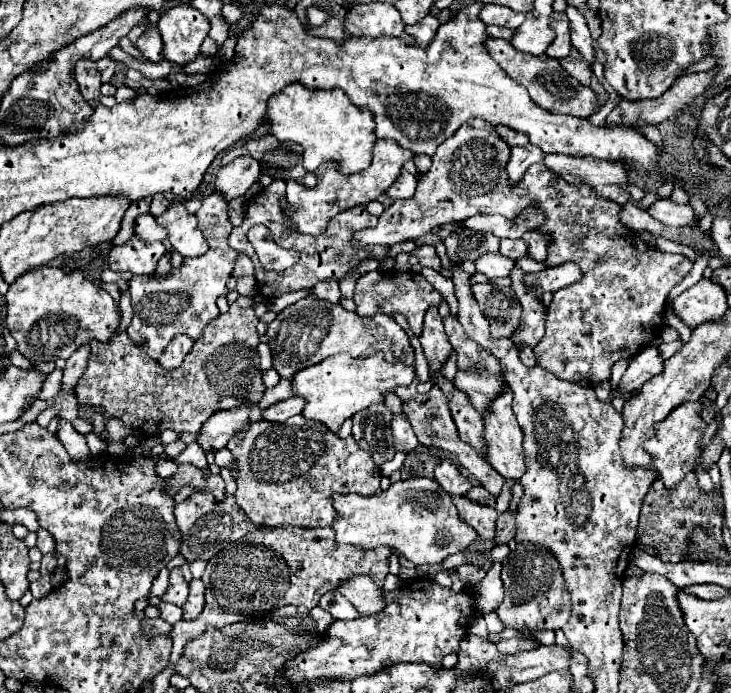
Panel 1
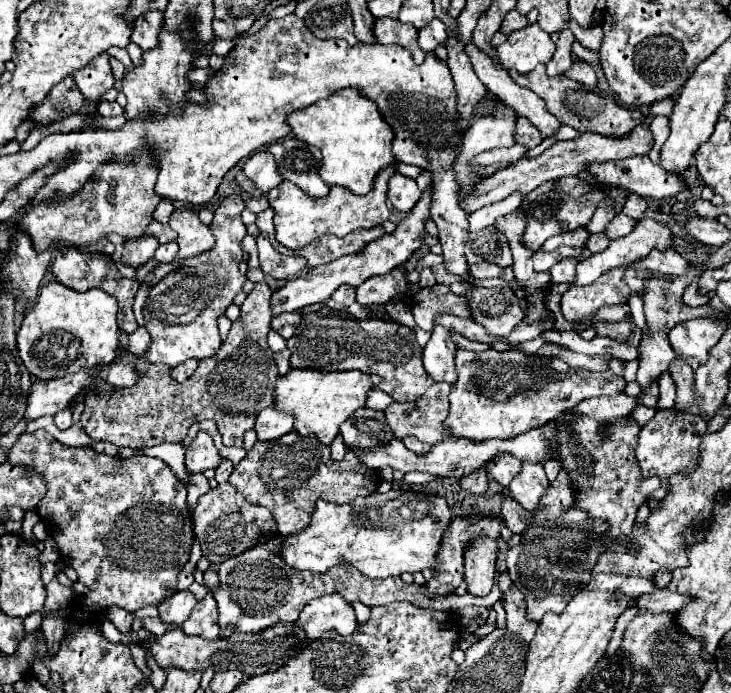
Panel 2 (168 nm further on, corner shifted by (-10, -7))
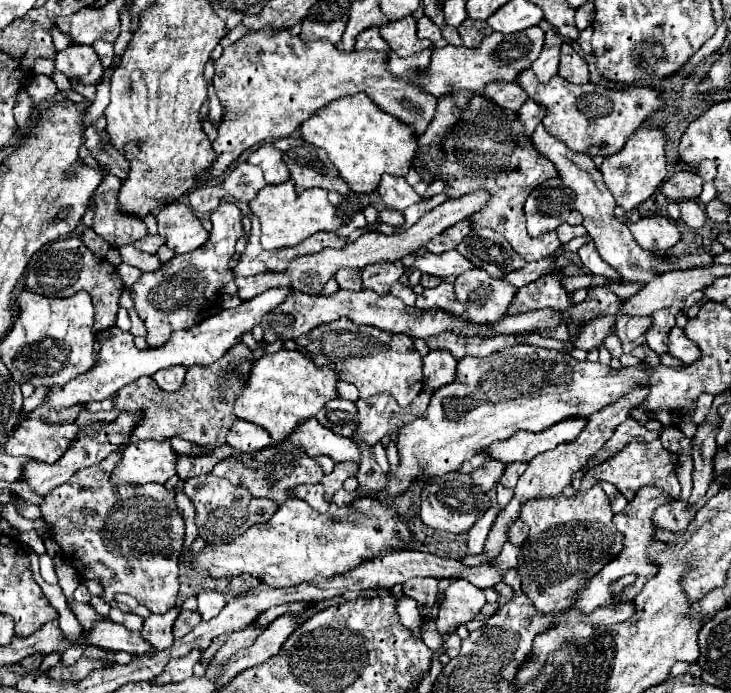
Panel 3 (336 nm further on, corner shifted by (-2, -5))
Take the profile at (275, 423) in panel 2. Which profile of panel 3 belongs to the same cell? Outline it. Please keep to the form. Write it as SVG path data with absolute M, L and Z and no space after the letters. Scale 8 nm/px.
M236 421L228 433L228 445L232 445L240 453L254 453L270 445L272 439L268 437L266 429L252 425L250 421Z

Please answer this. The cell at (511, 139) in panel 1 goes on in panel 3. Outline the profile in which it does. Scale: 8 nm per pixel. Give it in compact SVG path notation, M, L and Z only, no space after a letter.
M528 99L528 101L520 107L520 111L518 111L518 121L524 125L524 133L532 135L534 129L536 129L536 125L542 121L544 115L546 115L544 109L542 109L538 103L534 103L532 99Z

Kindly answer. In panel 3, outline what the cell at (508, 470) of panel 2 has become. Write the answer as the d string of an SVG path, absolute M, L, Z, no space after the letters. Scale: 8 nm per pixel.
M508 463L504 473L502 473L502 477L500 477L500 483L504 487L508 487L508 489L514 489L516 481L524 473L524 469L526 469L526 463Z

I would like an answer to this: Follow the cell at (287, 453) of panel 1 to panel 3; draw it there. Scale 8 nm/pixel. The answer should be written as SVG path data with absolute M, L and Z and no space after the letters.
M276 443L276 445L268 445L264 447L262 451L256 451L252 453L252 457L256 457L256 469L248 469L246 465L240 465L240 461L236 461L236 457L226 457L222 459L214 469L212 473L216 477L224 477L228 479L232 485L240 485L244 489L248 489L254 497L268 497L272 501L276 501L278 505L282 505L284 501L288 499L294 499L292 497L292 491L298 487L298 485L322 485L324 491L326 491L326 503L332 503L332 497L338 489L342 489L344 481L348 477L354 477L356 471L358 471L358 465L356 463L338 463L334 467L334 471L330 475L326 475L322 471L322 467L312 459L312 457L306 457L306 453L300 449L300 447L294 447L290 443Z

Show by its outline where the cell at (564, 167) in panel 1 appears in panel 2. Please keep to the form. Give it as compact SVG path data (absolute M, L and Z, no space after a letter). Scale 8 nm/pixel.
M648 155L628 157L622 161L594 163L588 167L588 173L598 181L628 187L632 193L644 199L672 199L688 189L682 177L660 171L660 167L654 165Z

